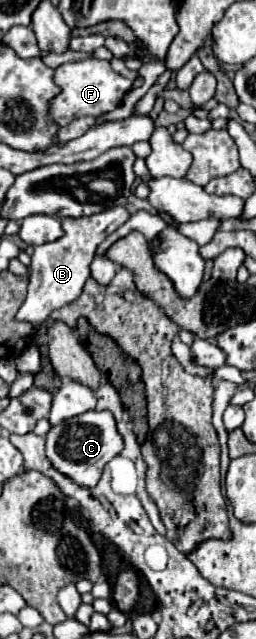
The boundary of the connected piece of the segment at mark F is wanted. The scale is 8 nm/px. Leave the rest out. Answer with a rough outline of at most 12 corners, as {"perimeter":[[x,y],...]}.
{"perimeter":[[93,57],[57,67],[59,127],[113,111],[133,81]]}

